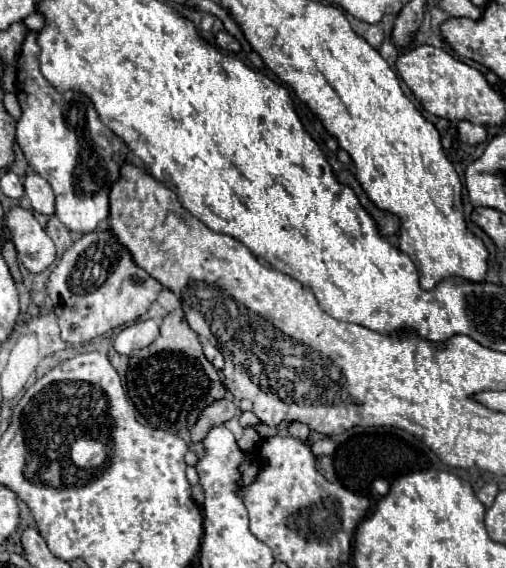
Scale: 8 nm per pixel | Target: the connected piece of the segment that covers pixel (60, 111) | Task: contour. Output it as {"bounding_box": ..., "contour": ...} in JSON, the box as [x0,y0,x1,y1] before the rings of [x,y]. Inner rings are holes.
{"bounding_box":[17,31,145,233],"contour":[[[29,31],[23,41],[23,51],[17,63],[17,99],[21,105],[21,119],[17,123],[17,143],[23,149],[31,169],[39,173],[43,179],[49,181],[49,185],[55,191],[57,197],[57,211],[55,215],[61,219],[61,223],[75,231],[75,233],[91,233],[99,227],[103,219],[109,217],[109,187],[113,187],[119,179],[119,169],[127,161],[135,161],[137,167],[145,167],[131,149],[113,135],[99,119],[91,99],[85,93],[79,91],[65,91],[59,93],[39,71],[39,45],[37,45],[37,33]]]}

